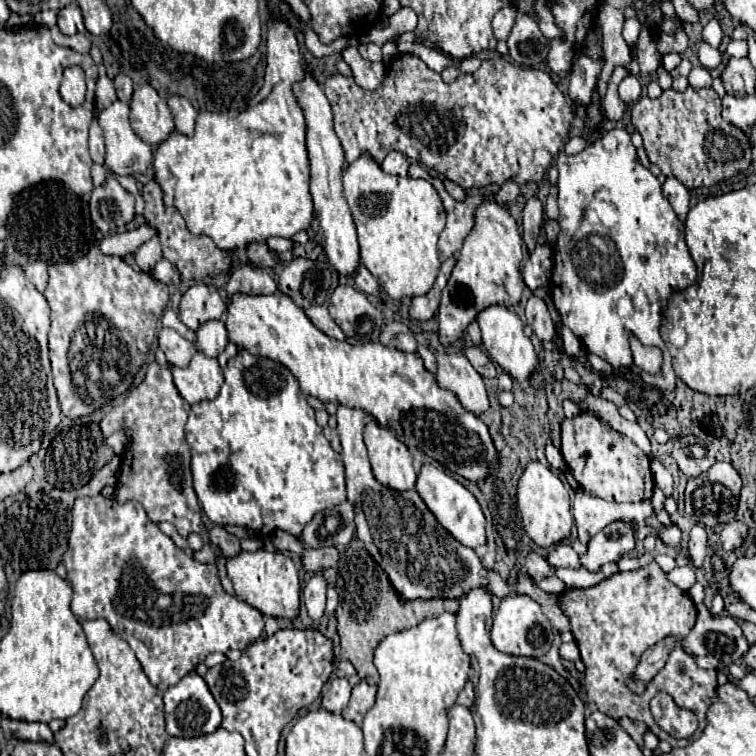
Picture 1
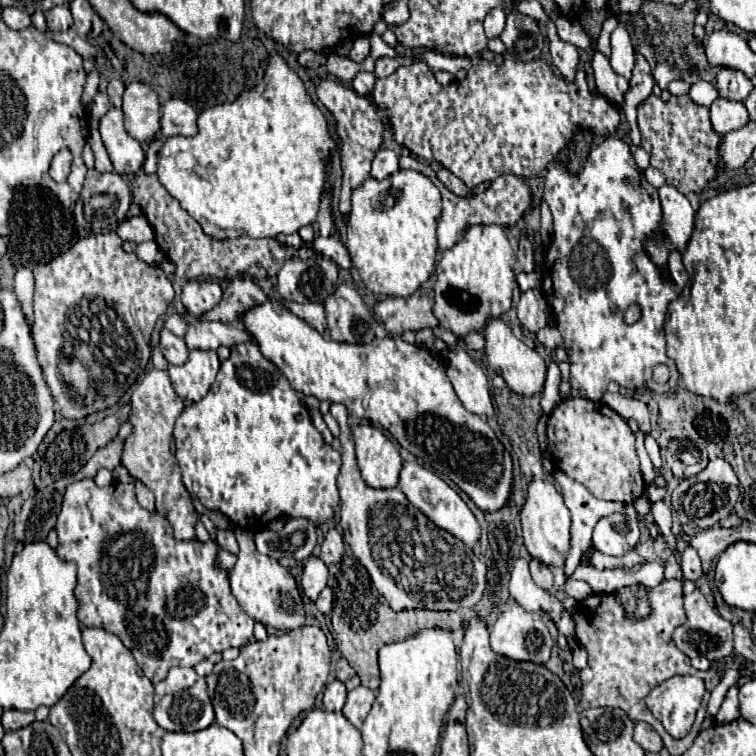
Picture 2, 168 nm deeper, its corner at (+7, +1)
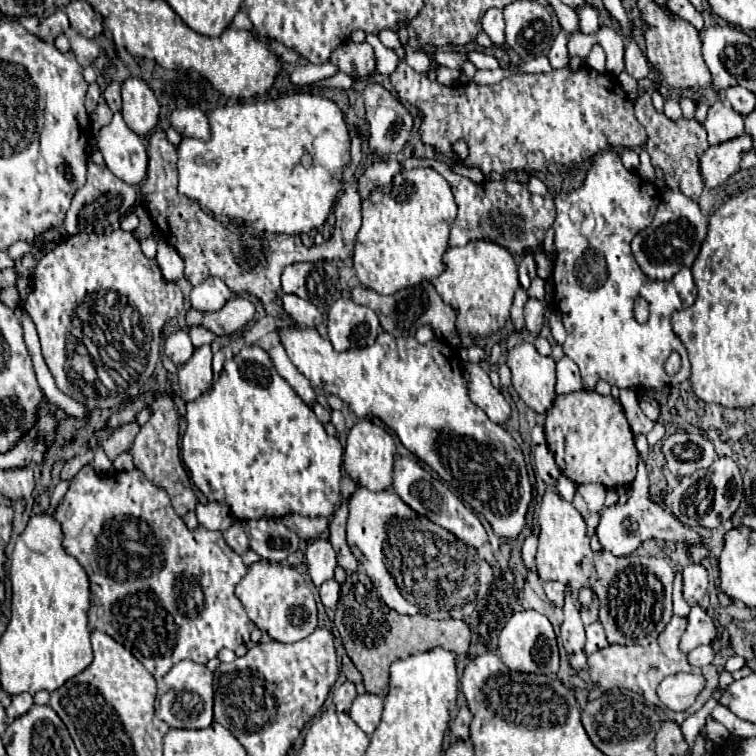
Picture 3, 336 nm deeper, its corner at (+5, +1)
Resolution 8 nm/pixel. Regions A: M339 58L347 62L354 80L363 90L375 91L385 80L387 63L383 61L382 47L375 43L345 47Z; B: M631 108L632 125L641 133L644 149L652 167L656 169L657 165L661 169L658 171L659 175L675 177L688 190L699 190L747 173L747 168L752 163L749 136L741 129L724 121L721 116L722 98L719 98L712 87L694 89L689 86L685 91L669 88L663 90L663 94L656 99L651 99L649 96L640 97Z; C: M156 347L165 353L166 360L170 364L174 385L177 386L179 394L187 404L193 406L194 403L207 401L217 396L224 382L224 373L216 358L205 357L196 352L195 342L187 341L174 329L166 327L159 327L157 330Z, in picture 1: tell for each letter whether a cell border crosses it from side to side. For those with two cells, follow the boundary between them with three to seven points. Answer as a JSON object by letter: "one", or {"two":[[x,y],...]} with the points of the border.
{"A":{"two":[[358,47],[358,52],[367,60],[382,61]]},"B":"one","C":{"two":[[195,351],[185,366],[172,365],[170,367]]}}

